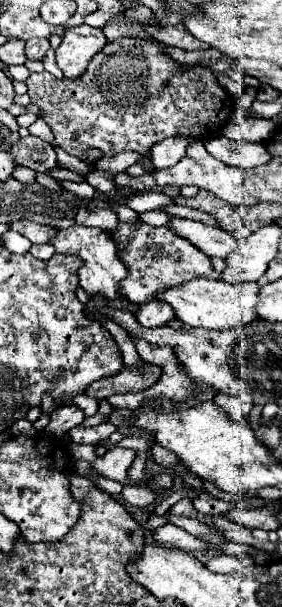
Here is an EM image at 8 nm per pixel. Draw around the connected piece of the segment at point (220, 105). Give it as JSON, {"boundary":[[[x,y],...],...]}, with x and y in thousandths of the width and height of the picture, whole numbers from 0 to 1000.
{"boundary":[[[429,63],[415,69],[379,72],[323,102],[309,119],[273,129],[202,132],[174,119],[110,122],[89,135],[103,142],[110,171],[138,175],[138,194],[167,201],[188,214],[202,237],[294,264],[294,254],[316,244],[344,244],[365,250],[365,260],[408,257],[422,250],[486,250],[507,260],[528,260],[535,244],[606,224],[663,224],[663,227],[755,227],[784,217],[784,211],[812,201],[833,185],[826,161],[777,142],[762,122],[741,112],[691,112],[670,119],[635,119],[628,102],[571,86],[564,69],[521,69],[493,63]]]}

